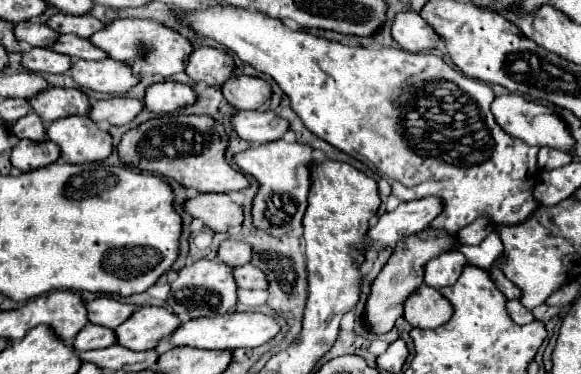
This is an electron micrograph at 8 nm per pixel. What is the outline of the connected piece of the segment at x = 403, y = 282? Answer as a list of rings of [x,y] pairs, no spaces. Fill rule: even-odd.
[[[422,230],[420,234],[408,236],[400,240],[400,244],[394,246],[394,254],[390,256],[388,264],[382,268],[382,272],[376,276],[376,280],[370,286],[370,296],[364,306],[364,320],[372,334],[386,334],[394,328],[394,322],[402,316],[404,300],[422,284],[424,280],[424,264],[432,260],[434,256],[452,250],[456,244],[454,236],[448,236],[442,230]]]

